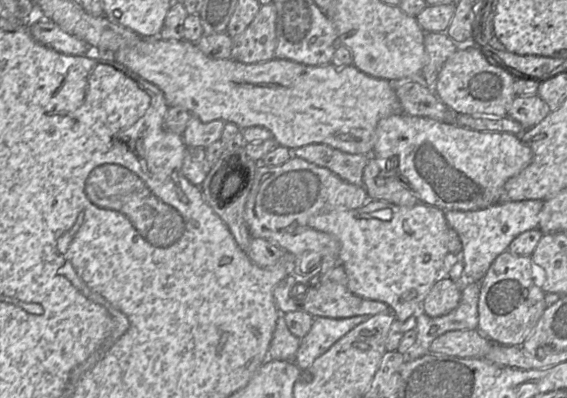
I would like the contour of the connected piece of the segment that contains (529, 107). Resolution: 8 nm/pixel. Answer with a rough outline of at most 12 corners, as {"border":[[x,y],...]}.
{"border":[[536,94],[516,96],[507,116],[529,129],[550,112]]}

